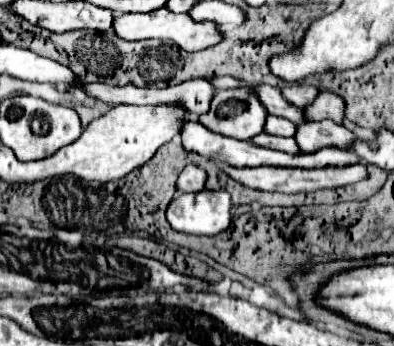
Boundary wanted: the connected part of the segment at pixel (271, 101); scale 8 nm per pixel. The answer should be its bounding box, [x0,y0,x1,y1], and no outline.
[253,84,307,124]

